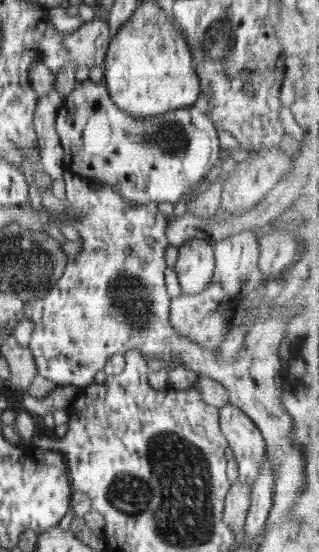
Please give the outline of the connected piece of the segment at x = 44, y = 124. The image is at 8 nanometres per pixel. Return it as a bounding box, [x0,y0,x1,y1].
[33,90,64,186]

